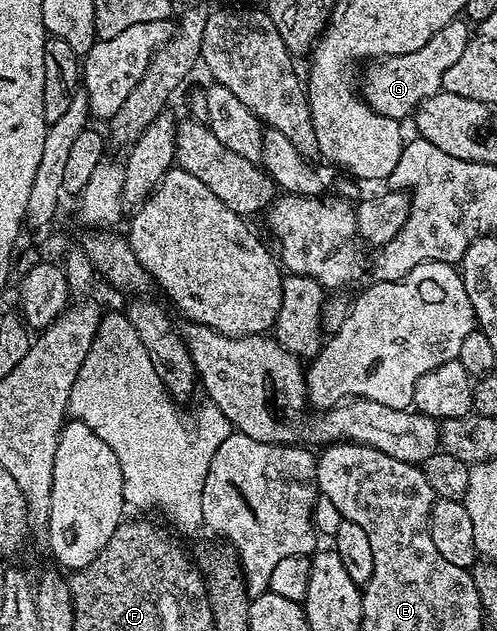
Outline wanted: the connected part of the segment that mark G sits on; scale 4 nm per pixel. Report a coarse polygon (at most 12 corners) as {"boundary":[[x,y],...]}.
{"boundary":[[460,17],[413,53],[384,55],[361,98],[403,121],[443,90],[472,38]]}

